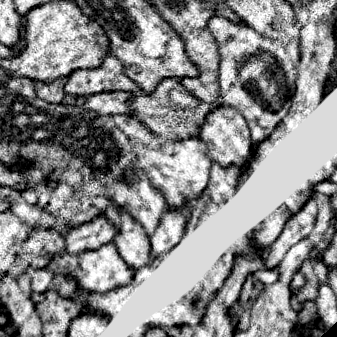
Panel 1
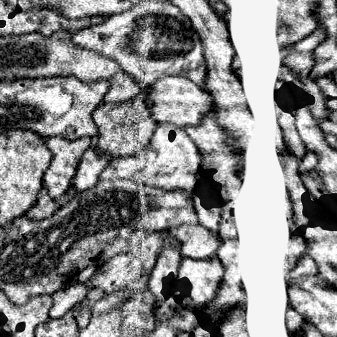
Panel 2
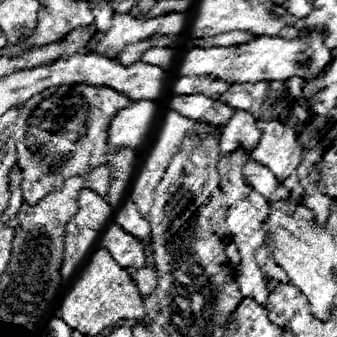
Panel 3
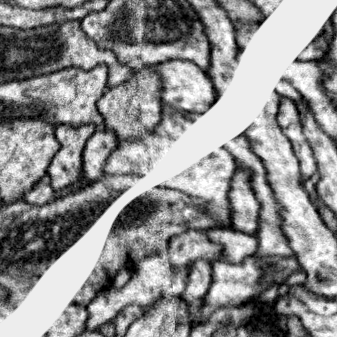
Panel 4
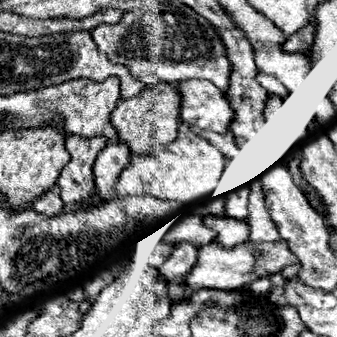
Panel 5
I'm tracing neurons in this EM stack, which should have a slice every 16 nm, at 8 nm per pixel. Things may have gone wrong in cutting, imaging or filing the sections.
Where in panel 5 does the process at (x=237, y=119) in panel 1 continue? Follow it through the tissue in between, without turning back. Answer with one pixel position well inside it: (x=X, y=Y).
(x=204, y=106)

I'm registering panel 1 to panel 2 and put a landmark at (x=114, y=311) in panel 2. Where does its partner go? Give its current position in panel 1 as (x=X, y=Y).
(x=29, y=225)

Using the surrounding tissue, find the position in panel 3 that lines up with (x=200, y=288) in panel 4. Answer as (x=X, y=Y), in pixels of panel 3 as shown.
(x=269, y=181)

